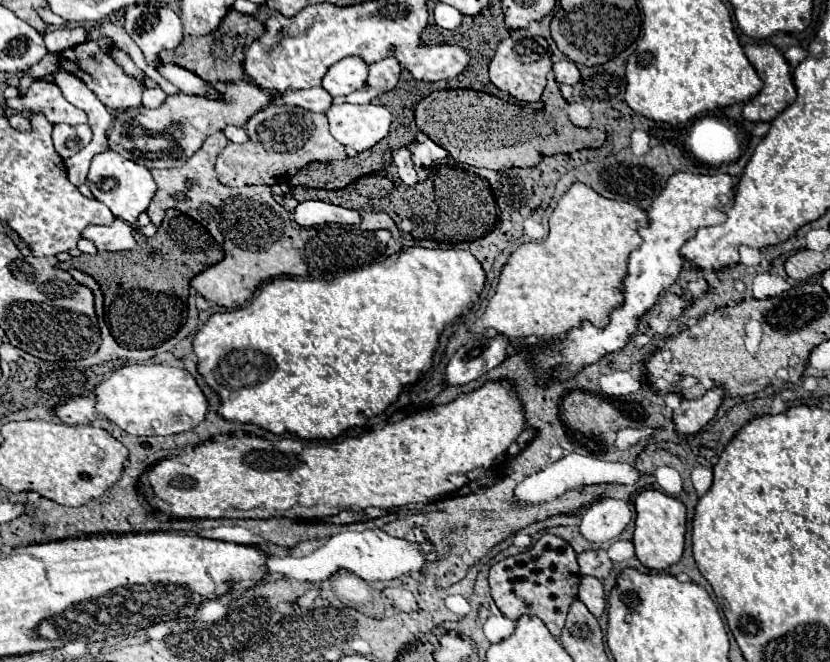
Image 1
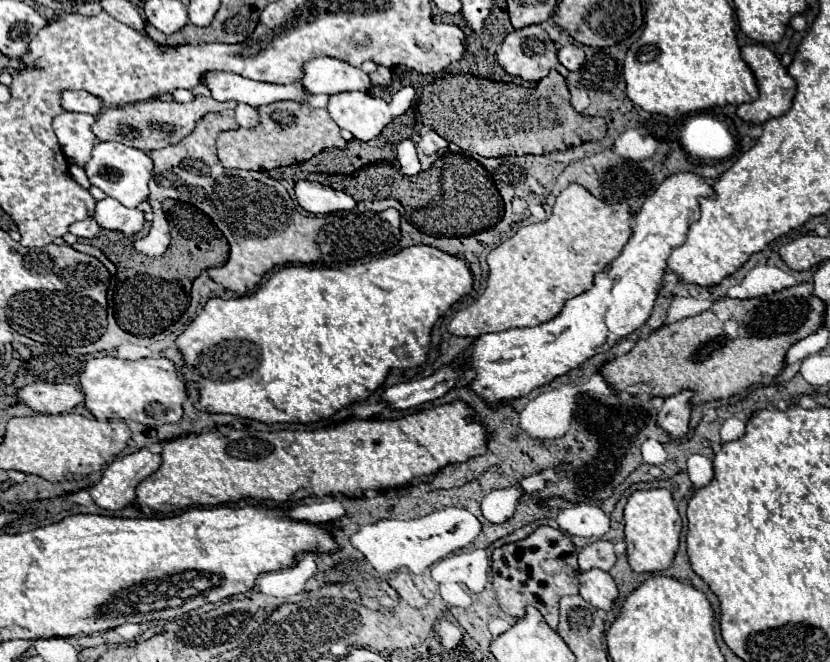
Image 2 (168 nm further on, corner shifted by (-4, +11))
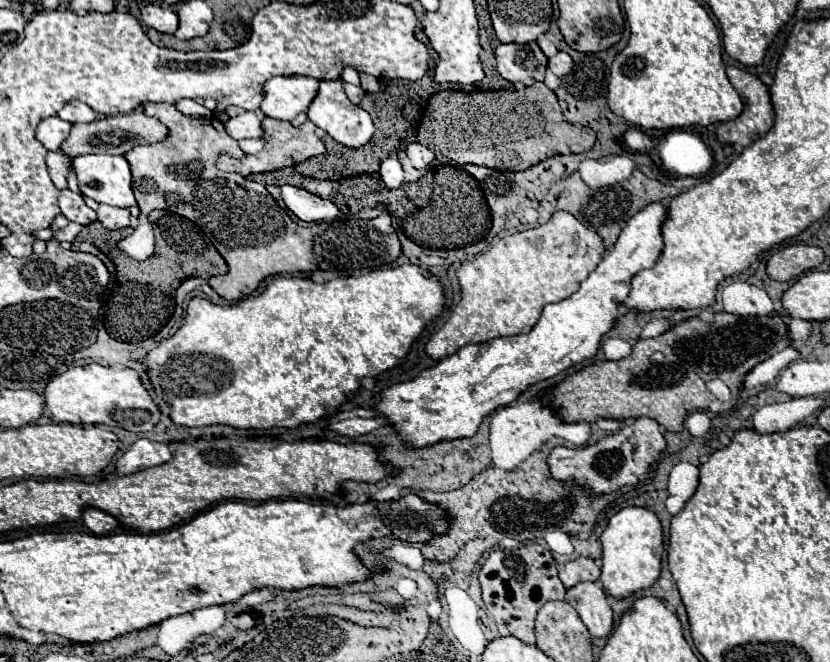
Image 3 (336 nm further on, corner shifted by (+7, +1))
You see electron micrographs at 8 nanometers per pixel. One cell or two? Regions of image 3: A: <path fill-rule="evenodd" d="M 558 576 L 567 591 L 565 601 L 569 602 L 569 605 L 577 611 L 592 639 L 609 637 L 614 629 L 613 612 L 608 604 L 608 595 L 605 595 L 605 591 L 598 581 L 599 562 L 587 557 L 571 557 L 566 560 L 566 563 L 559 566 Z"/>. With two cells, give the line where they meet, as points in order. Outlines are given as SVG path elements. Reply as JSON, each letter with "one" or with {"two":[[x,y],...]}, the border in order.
{"A":{"two":[[597,581],[579,581],[566,589]]}}

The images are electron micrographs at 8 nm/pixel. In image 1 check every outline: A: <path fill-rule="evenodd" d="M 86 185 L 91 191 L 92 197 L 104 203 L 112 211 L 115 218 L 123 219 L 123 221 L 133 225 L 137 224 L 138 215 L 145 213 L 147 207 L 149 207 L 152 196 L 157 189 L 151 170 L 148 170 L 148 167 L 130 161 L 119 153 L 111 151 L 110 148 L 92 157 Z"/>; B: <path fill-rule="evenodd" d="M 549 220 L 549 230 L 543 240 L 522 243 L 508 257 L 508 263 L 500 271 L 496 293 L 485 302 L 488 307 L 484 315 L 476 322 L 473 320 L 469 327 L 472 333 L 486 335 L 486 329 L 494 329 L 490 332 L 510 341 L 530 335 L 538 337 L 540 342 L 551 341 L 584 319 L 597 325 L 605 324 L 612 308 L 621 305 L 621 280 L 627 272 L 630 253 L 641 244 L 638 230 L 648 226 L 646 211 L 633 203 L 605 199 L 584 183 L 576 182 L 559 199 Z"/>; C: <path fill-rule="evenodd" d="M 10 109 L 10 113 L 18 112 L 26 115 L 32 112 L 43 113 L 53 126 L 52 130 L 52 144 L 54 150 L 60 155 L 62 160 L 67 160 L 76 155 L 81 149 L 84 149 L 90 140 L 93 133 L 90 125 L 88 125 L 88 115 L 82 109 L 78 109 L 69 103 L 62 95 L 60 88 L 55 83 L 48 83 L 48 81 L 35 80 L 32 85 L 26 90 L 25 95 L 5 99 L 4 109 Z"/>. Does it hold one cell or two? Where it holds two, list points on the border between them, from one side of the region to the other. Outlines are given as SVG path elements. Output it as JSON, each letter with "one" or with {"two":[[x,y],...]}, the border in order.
{"A":"one","B":"one","C":{"two":[[87,124],[56,123],[52,125]]}}

